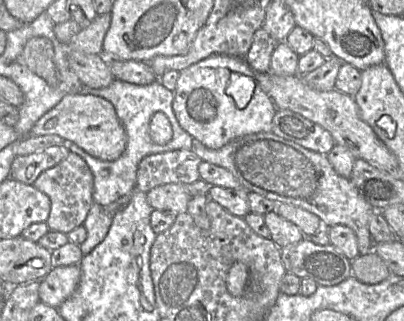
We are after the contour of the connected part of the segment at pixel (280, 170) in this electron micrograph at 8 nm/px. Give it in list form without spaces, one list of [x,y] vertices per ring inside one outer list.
[[[272,132],[237,137],[219,149],[209,149],[194,139],[192,151],[202,161],[231,172],[248,192],[256,192],[269,200],[307,210],[321,219],[323,227],[348,226],[357,237],[359,254],[373,250],[369,220],[375,210],[350,178],[342,177],[334,170],[327,154],[308,150]]]

